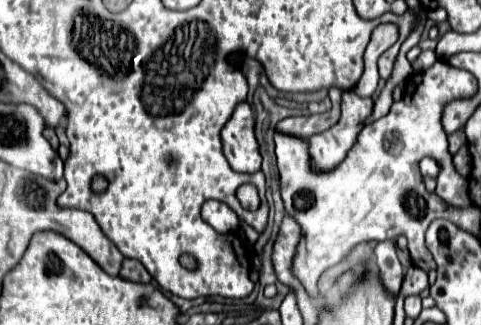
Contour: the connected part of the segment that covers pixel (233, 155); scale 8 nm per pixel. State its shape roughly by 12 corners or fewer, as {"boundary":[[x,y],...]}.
{"boundary":[[244,101],[222,129],[234,171],[260,169],[254,113]]}

